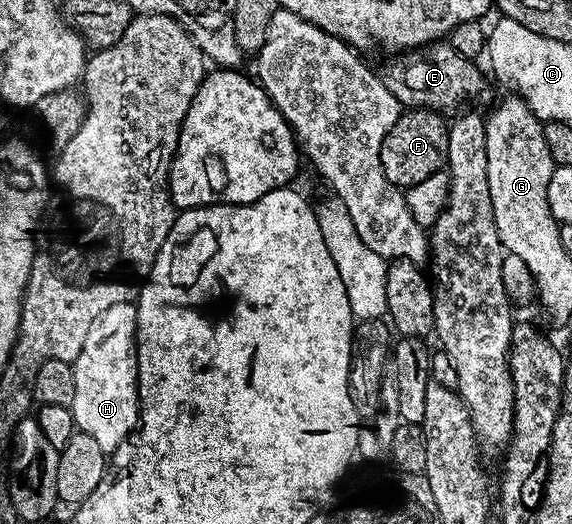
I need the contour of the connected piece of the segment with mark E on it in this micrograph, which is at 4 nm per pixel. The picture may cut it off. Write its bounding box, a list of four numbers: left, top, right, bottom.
[383,41,485,111]

